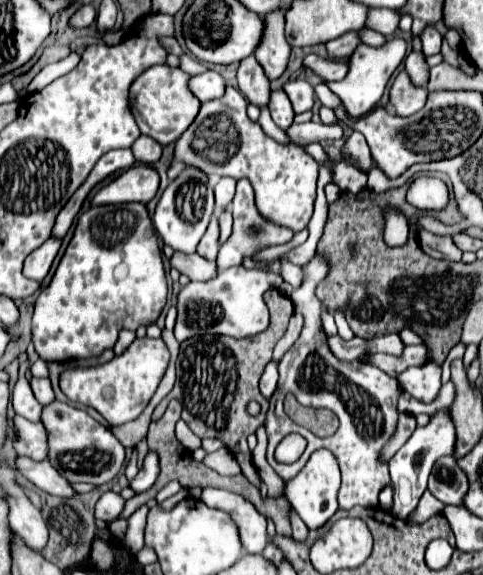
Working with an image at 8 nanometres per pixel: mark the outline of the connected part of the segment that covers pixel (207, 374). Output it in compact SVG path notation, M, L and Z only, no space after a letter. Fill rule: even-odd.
M269 289L263 295L263 299L271 311L267 331L245 339L231 339L227 335L201 335L183 341L177 357L177 383L173 391L167 395L167 399L181 401L181 419L197 437L213 437L225 443L225 447L233 453L235 461L239 463L241 473L255 487L259 487L261 481L251 461L251 451L247 449L247 437L265 423L267 399L259 391L259 379L265 365L271 361L275 343L285 335L289 317L293 315L291 299L283 295L279 289ZM251 399L261 405L261 413L257 417L251 417L245 411Z

